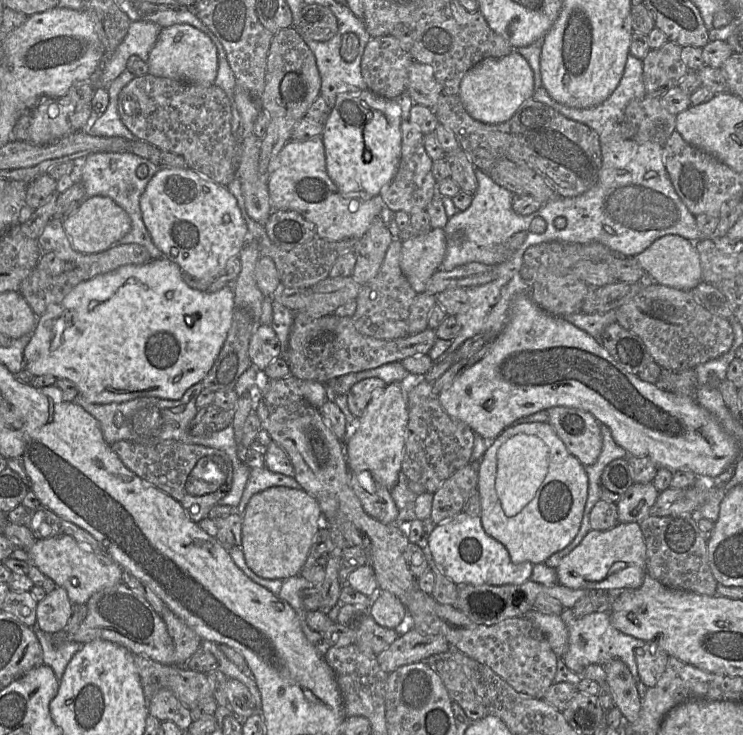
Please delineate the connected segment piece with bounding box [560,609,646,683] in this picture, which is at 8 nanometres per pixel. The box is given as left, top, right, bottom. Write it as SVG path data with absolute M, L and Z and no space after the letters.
M564 609L560 617L568 630L568 650L562 659L574 673L582 675L590 664L604 665L613 659L620 659L629 668L636 683L640 682L635 651L646 644L646 641L626 635L616 629L610 620L609 612L592 612L577 619L572 609Z

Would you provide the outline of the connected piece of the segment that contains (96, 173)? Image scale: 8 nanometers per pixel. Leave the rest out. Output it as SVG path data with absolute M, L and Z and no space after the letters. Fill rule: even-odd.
M96 152L91 153L82 160L80 181L85 189L85 197L108 196L123 208L131 219L130 231L118 244L140 244L144 246L152 259L163 257L163 253L153 243L143 220L140 208L140 197L144 193L148 182L161 169L146 158L133 153ZM145 165L148 173L145 178L139 178L136 171L139 166Z

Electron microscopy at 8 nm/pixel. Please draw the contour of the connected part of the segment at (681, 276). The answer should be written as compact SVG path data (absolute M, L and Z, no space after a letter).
M663 236L633 258L646 272L646 280L664 286L690 291L703 281L699 253L692 241L681 236Z

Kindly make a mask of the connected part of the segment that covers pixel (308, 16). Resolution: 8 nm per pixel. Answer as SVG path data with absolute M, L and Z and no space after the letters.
M306 4L301 11L299 27L310 39L326 42L338 31L338 21L332 11L319 4Z

